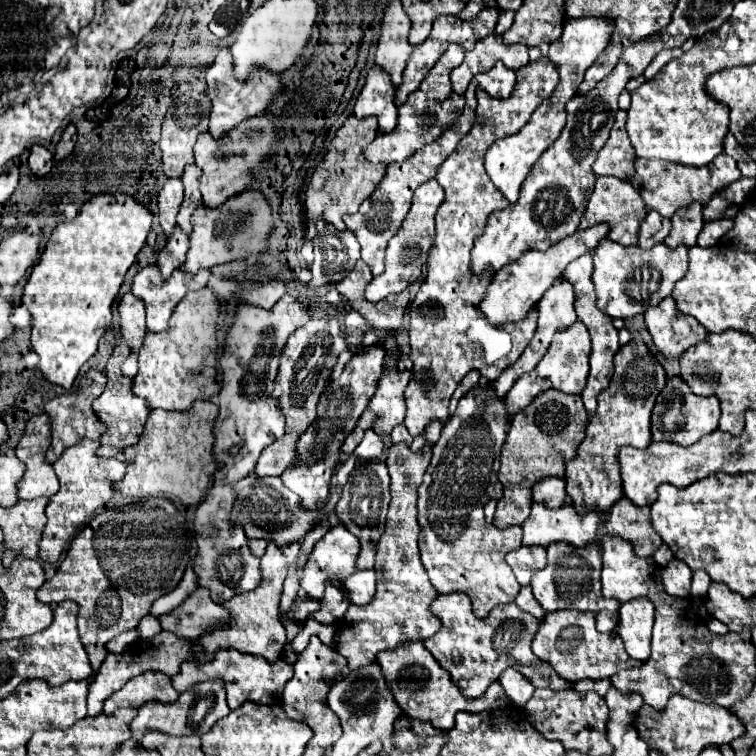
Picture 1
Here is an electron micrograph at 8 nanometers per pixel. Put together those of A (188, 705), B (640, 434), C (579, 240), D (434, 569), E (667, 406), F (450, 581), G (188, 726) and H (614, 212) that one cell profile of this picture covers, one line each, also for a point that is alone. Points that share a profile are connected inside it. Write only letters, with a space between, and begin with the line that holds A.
A G
B
C
D F
E
H

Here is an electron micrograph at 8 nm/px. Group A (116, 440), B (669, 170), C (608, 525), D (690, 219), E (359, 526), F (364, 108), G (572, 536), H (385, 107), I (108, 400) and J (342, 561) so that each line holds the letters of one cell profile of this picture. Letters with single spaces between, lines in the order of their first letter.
A I
B
C
D
E
F H
G
J

